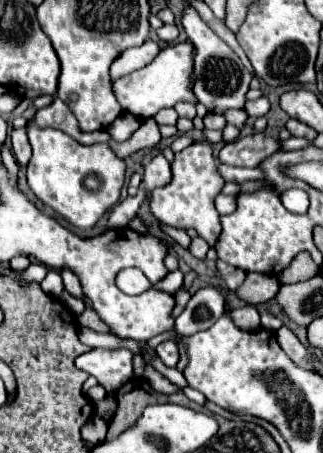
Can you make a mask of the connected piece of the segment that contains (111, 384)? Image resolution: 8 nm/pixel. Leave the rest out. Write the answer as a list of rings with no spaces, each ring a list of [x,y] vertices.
[[[90,350],[76,358],[76,366],[94,376],[108,394],[114,394],[134,376],[132,354],[126,350]]]

